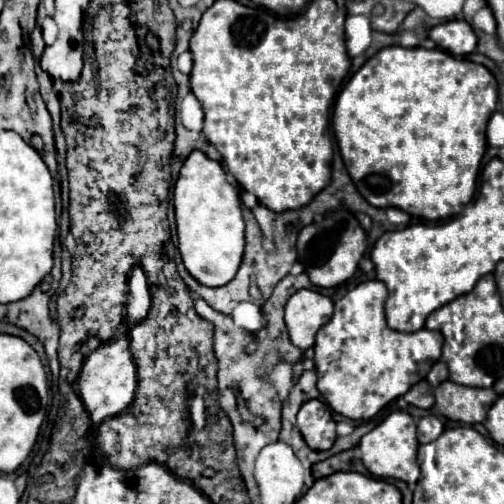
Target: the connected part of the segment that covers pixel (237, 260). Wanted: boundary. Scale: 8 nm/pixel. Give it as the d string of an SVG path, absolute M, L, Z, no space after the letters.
M193 150L181 166L173 190L177 242L185 268L205 286L225 286L239 270L245 248L245 222L239 192L227 182L221 162Z

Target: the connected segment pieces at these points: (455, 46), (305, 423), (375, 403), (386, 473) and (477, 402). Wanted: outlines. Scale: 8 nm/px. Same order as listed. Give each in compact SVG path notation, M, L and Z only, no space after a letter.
M451 20L431 28L429 38L453 56L471 54L477 48L477 34L465 20Z
M309 400L297 414L297 428L311 450L329 450L337 438L331 410L321 400Z
M381 280L361 282L335 302L331 320L317 332L317 388L337 414L351 420L373 418L385 404L403 396L411 386L423 380L433 362L441 358L441 332L421 328L415 334L405 334L387 326L383 312L387 294Z
M403 410L391 412L379 426L375 426L359 442L361 460L363 460L365 468L373 476L379 476L379 478L395 478L395 480L403 480L407 484L417 482L419 476L421 476L419 464L415 460L417 446L419 446L419 442L417 442L417 426L415 426L415 420L411 418L409 412L403 412Z
M447 380L435 388L435 412L455 422L477 424L485 420L495 398L497 394L491 388L469 388Z

